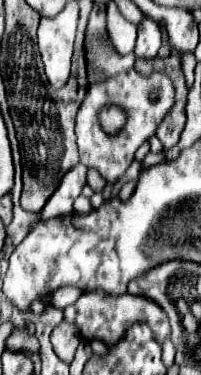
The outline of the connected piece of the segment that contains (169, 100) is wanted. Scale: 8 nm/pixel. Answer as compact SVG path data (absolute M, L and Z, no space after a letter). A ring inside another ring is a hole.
M129 70L129 72L117 74L113 80L107 80L105 84L91 86L79 108L77 128L75 128L81 164L87 168L95 168L107 182L117 182L125 174L125 170L131 166L135 150L155 134L157 126L161 124L161 120L165 118L165 114L171 110L173 104L175 104L175 88L173 88L173 82L163 72L141 76L137 70ZM153 88L159 90L159 100L155 104L147 100ZM107 102L125 106L127 126L123 128L123 134L119 132L117 136L107 136L105 132L101 132L97 116L99 116L99 108L103 108Z

